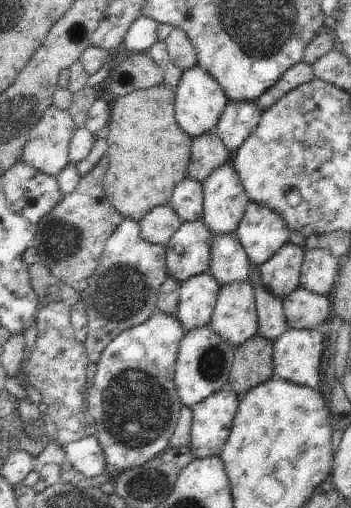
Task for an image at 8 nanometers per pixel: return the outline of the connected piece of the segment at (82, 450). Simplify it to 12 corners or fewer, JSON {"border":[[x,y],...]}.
{"border":[[96,436],[63,447],[66,461],[82,475],[105,471]]}

